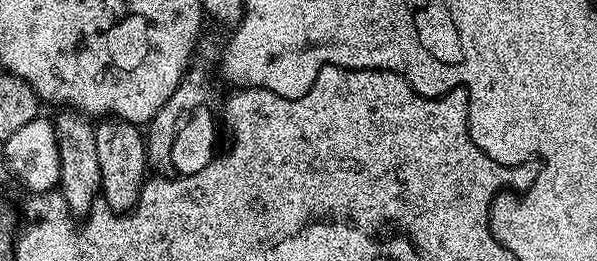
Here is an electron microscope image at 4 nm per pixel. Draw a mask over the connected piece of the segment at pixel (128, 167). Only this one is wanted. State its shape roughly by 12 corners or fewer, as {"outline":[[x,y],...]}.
{"outline":[[136,123],[95,126],[100,198],[132,211],[147,182]]}

